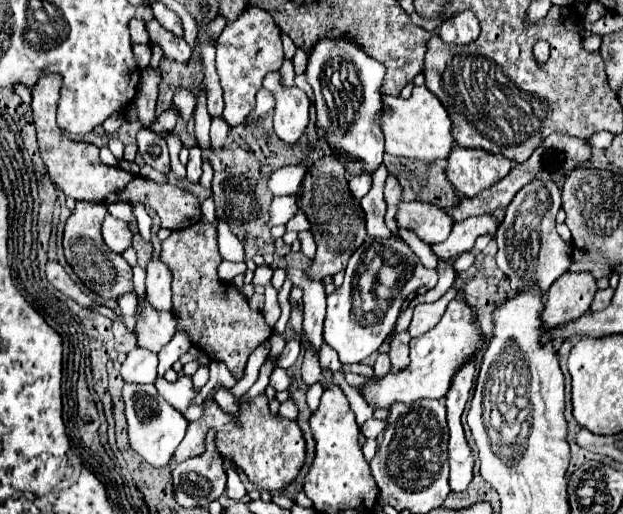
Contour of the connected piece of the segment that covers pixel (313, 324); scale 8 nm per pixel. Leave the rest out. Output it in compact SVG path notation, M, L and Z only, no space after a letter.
M287 270L293 286L303 288L303 336L309 342L311 350L319 354L321 344L323 344L323 318L325 318L325 286L321 282L313 282L311 278L305 276L301 270Z

